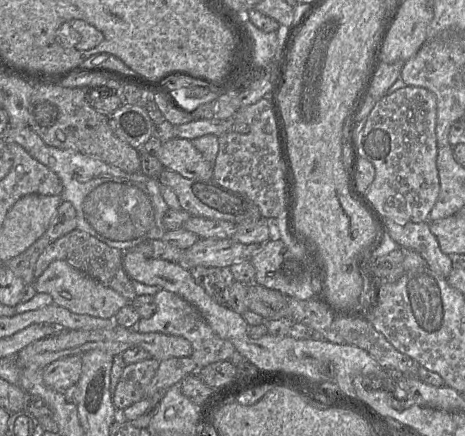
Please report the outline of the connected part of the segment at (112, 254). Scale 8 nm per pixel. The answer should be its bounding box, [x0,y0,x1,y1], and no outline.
[34,228,137,302]

